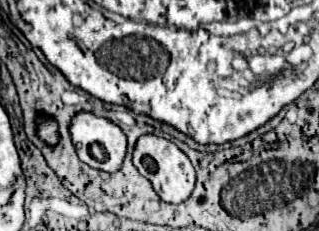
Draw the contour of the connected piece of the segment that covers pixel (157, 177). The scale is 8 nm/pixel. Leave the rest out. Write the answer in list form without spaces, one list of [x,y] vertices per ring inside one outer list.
[[[145,134],[139,136],[135,148],[133,148],[133,166],[147,178],[151,180],[155,192],[163,202],[169,204],[179,204],[189,198],[195,186],[195,170],[189,158],[167,138],[155,136],[155,134]]]

